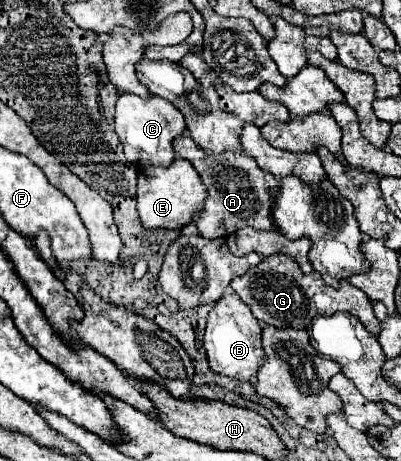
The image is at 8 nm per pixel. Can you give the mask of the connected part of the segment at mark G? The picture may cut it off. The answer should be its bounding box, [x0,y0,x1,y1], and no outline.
[230,254,380,336]

